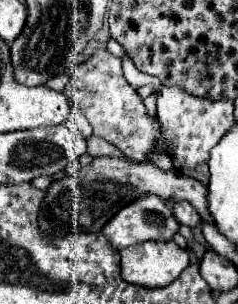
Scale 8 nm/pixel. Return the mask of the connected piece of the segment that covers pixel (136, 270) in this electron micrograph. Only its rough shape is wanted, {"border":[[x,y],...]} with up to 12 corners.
{"border":[[176,242],[120,250],[122,278],[144,288],[174,282],[188,266]]}

